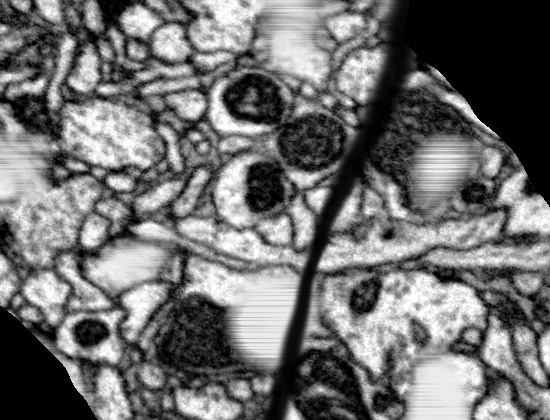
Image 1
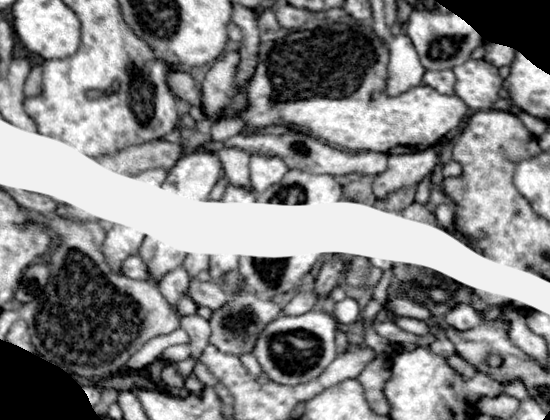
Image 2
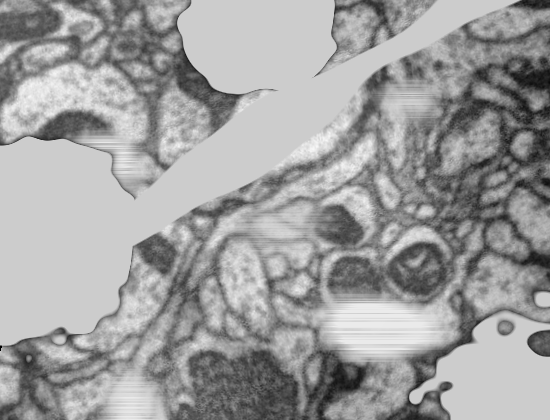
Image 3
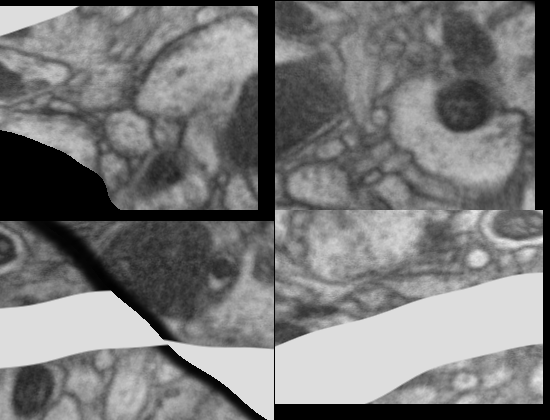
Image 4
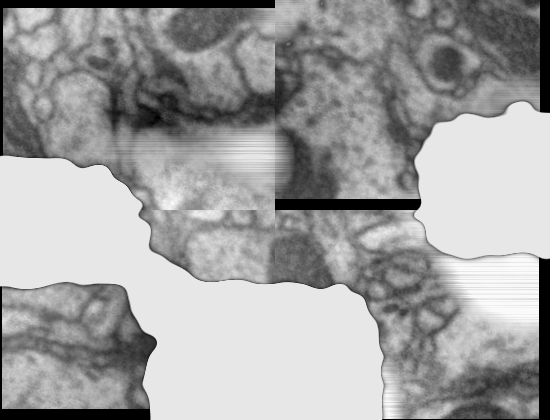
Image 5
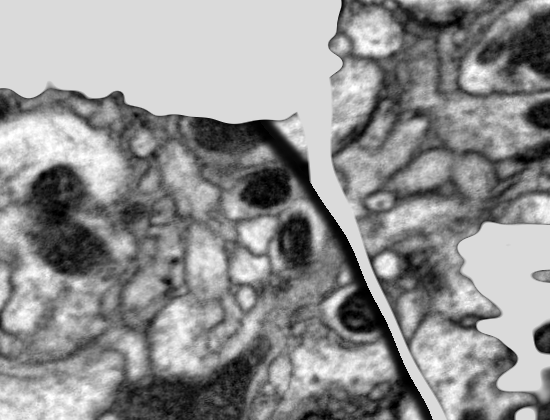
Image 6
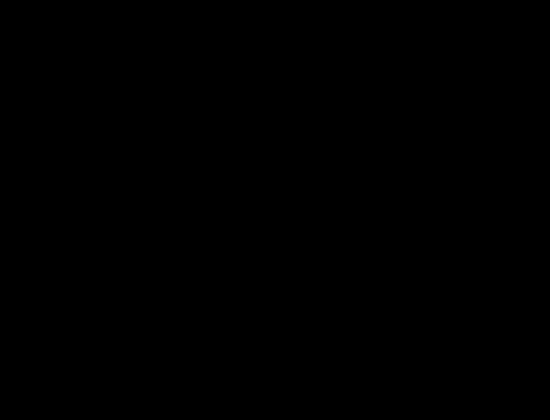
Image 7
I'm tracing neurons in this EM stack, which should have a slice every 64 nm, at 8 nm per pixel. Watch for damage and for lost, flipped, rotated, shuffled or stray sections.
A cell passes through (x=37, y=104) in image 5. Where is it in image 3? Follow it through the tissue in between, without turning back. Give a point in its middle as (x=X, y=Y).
(x=235, y=328)

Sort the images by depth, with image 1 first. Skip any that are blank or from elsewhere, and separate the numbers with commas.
1, 3, 2, 4, 6, 5

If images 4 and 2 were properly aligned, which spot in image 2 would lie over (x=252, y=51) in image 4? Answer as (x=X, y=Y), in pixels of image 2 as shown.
(x=341, y=117)

